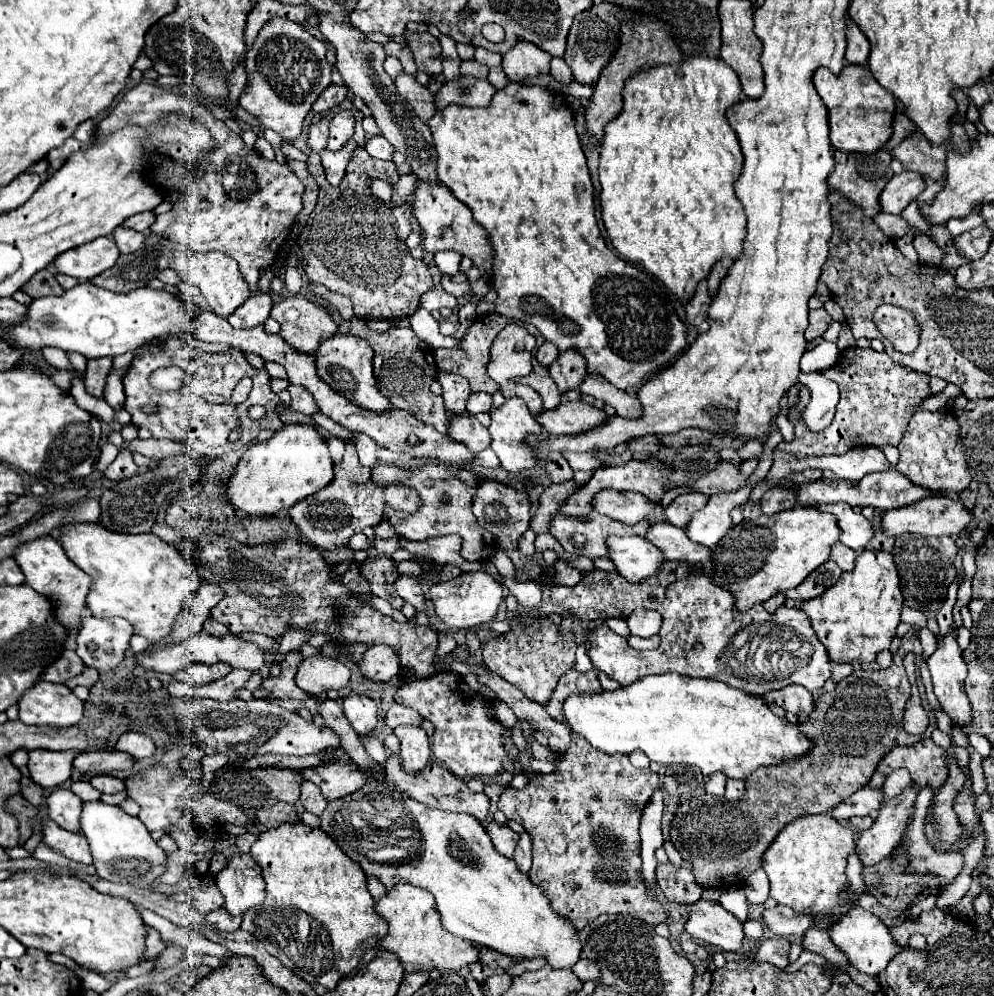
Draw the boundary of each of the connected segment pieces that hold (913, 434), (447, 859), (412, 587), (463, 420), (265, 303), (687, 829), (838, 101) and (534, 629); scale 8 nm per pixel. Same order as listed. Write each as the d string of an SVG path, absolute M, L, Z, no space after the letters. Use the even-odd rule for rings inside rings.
M916 411L898 443L900 459L896 469L916 485L938 491L960 493L972 481L966 449L960 437L960 423L952 411Z
M370 781L362 789L354 791L350 797L330 801L326 813L320 819L322 831L326 831L336 841L336 845L364 869L364 873L376 875L386 885L386 889L392 889L392 885L398 883L410 883L430 891L436 899L436 911L440 913L442 927L452 935L458 935L470 943L490 947L514 959L544 957L546 963L554 969L574 967L580 959L582 943L578 939L576 927L556 909L552 909L550 899L546 897L542 887L534 885L526 873L520 873L516 869L512 859L500 855L494 849L490 837L484 831L484 825L478 823L474 817L430 809L394 789L388 789L382 783ZM456 839L460 841L458 849L468 851L480 861L478 867L464 865L450 855L452 843Z
M402 575L402 577L396 581L396 591L398 591L398 595L400 595L406 603L410 603L410 605L416 609L416 613L422 613L422 611L426 609L426 595L424 595L424 591L422 591L418 579L412 579L412 577Z
M464 415L464 417L452 417L450 421L450 437L456 441L462 441L472 453L480 453L490 447L490 433L484 425L478 423L476 417Z
M256 293L252 295L242 307L238 307L238 311L234 311L228 321L234 329L250 329L250 327L258 327L264 325L268 315L272 309L272 299L268 293Z
M894 665L888 667L888 673L878 673L878 671L866 673L860 669L854 673L854 679L852 675L848 679L850 683L846 681L846 687L848 687L846 701L844 701L844 679L842 679L834 691L824 693L822 697L816 699L816 707L808 715L808 721L800 725L802 733L806 733L806 737L814 741L814 747L806 757L786 761L782 765L774 765L766 769L756 769L746 779L746 793L738 801L728 801L724 797L716 797L710 793L700 793L688 799L686 797L678 799L678 809L674 813L674 819L670 821L670 841L674 841L674 847L682 855L682 859L692 863L692 873L698 885L722 889L722 887L730 887L730 885L722 885L724 881L728 881L728 877L730 881L734 879L746 881L750 873L760 869L762 853L770 847L770 843L774 841L774 837L784 825L788 825L790 821L802 815L828 813L838 803L846 801L852 793L868 785L878 763L892 747L916 745L922 739L918 735L906 733L902 727L904 705L910 699L910 685L908 685L904 669L894 669ZM870 683L876 683L878 689L870 691L868 689Z
M844 65L840 75L820 67L814 73L818 95L830 113L830 143L846 153L876 153L892 135L894 97L872 77L866 65Z
M516 617L512 619L512 629L508 633L484 645L482 659L490 671L518 687L530 701L546 705L560 675L574 665L574 653L574 633L564 633L544 617L534 621L528 621L526 617Z

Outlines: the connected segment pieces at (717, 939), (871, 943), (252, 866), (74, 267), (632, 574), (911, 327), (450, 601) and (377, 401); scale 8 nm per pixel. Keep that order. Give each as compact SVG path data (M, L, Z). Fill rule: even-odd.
M700 899L690 907L684 929L694 939L716 945L724 951L740 951L744 939L742 923L720 903L706 899Z
M854 907L848 913L844 913L840 921L828 929L828 935L832 943L846 955L848 963L866 975L878 975L894 957L894 953L900 951L900 945L894 943L888 927L876 915L862 907Z
M236 853L226 867L216 875L216 887L224 897L224 907L230 915L244 915L250 907L264 901L264 879L256 861L250 855Z
M98 237L90 245L82 245L82 249L70 249L70 253L62 253L62 257L54 259L56 273L70 275L78 281L90 281L102 271L110 269L120 251L112 237Z
M630 535L630 537L606 537L608 559L614 563L616 573L628 581L642 581L652 577L662 559L662 553L654 549L644 537Z
M882 305L874 313L874 323L880 333L902 354L914 351L919 344L920 329L911 313L894 305Z
M486 571L476 573L462 573L456 579L450 579L446 583L438 583L430 587L430 599L434 603L436 615L454 629L472 629L482 623L488 623L496 617L496 611L504 599L504 589L498 579L494 579Z
M334 335L326 341L322 341L318 353L316 353L316 365L318 365L318 377L322 377L324 383L328 383L336 393L352 401L354 405L368 409L372 413L390 413L392 403L380 395L380 389L376 385L374 373L372 373L372 349L366 341L354 335Z

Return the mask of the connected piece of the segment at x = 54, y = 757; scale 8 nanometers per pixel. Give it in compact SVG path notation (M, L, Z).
M88 747L84 751L72 749L62 751L62 753L54 753L48 749L34 749L34 751L30 751L30 761L28 761L30 777L40 787L54 789L70 779L72 761L76 755L97 750L96 747Z

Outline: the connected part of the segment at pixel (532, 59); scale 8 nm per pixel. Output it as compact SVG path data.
M516 43L502 61L502 69L508 75L510 83L524 85L526 77L546 75L550 71L550 55L536 45Z

